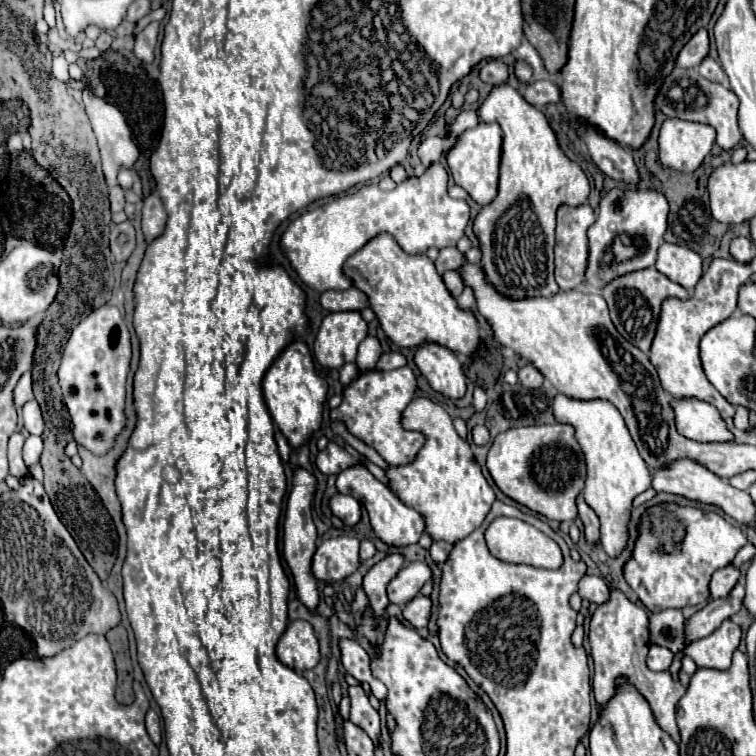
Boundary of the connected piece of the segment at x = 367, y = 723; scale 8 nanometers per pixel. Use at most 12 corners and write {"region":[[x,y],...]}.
{"region":[[348,687],[350,721],[374,741],[380,735],[380,715],[364,689]]}

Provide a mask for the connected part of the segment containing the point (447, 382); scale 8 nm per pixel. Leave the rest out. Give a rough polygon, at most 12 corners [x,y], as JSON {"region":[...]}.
{"region":[[418,347],[414,361],[436,393],[466,395],[462,365],[446,347]]}

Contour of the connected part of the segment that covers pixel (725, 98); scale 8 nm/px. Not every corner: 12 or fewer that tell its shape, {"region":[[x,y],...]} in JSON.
{"region":[[674,67],[656,109],[712,125],[724,151],[742,139],[738,97]]}

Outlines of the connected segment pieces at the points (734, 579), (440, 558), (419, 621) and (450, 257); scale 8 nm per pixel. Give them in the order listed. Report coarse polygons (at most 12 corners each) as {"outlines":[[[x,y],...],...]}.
{"outlines":[[[726,565],[712,575],[712,599],[728,597],[740,579],[736,565]],[[434,541],[430,549],[438,565],[448,559],[452,543]],[[416,595],[402,615],[412,627],[428,625],[432,599]],[[456,247],[440,251],[436,271],[444,275],[460,269],[462,253]]]}

